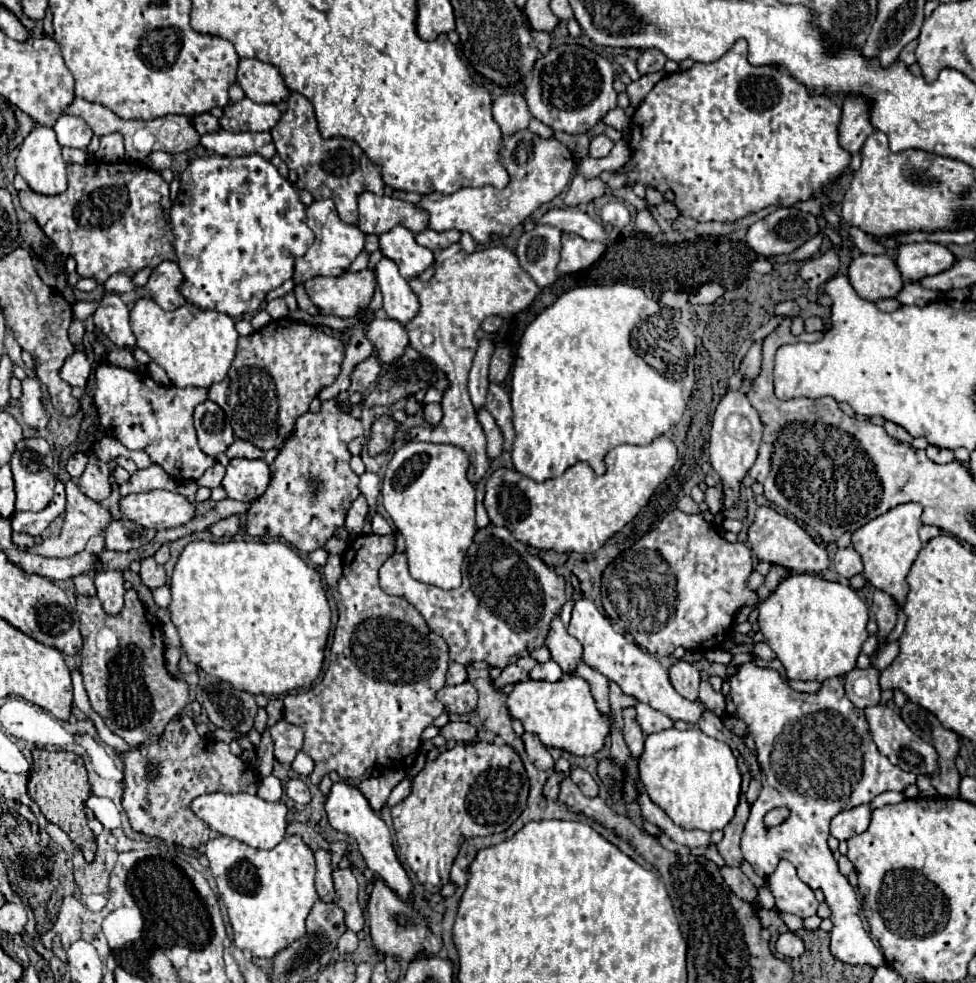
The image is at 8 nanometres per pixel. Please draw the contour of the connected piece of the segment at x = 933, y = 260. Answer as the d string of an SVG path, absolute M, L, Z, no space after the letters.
M902 243L896 247L896 267L904 283L936 275L954 263L954 255L938 243Z

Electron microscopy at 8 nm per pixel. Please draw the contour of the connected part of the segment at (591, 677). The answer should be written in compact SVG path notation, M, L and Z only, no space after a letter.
M580 663L576 675L580 675L582 679L586 679L590 683L590 689L592 689L592 693L596 697L596 703L598 703L600 711L608 713L608 709L610 709L610 705L608 705L608 679L604 675L600 675L598 671L592 671L584 663Z

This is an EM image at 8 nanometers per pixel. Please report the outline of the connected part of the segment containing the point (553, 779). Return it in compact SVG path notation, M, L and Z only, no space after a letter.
M552 773L550 777L548 777L548 781L546 781L546 785L544 785L544 797L548 797L548 799L552 799L552 801L556 801L558 799L558 789L560 789L560 781L564 779L564 777L568 777L568 773Z

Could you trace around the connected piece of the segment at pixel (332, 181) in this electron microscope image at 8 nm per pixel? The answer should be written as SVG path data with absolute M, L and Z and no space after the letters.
M290 93L288 111L282 115L278 125L270 133L276 143L278 155L284 159L284 163L290 169L288 179L292 181L292 185L308 191L316 201L332 199L336 203L340 219L344 219L346 223L356 225L358 219L356 199L360 193L364 191L376 195L384 193L380 167L372 165L366 153L356 143L342 137L332 137L332 139L320 137L312 103L304 95Z

